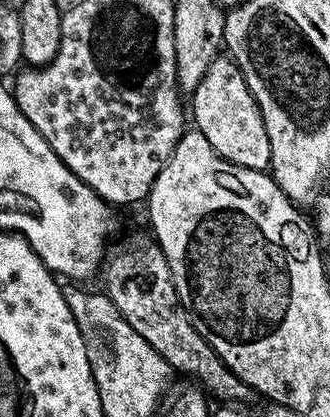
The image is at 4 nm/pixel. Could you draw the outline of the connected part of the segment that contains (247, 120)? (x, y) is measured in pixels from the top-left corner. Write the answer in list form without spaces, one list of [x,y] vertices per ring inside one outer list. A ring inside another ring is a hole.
[[[225,54],[218,55],[207,66],[207,72],[191,94],[191,100],[196,131],[201,132],[207,142],[211,142],[223,160],[260,172],[270,167],[271,142],[267,138],[259,106],[251,90],[247,90],[247,82],[234,60]]]

